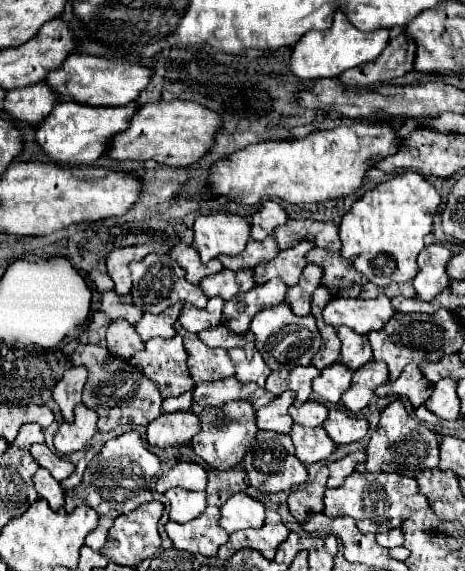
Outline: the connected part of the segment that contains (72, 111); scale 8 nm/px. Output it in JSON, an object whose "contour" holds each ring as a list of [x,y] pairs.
{"contour":[[[58,102],[54,112],[38,126],[36,142],[42,146],[44,154],[48,154],[56,162],[62,162],[68,166],[92,166],[98,158],[102,158],[108,152],[112,144],[110,140],[130,126],[130,120],[138,108],[140,108],[138,102],[130,102],[118,108]]]}

